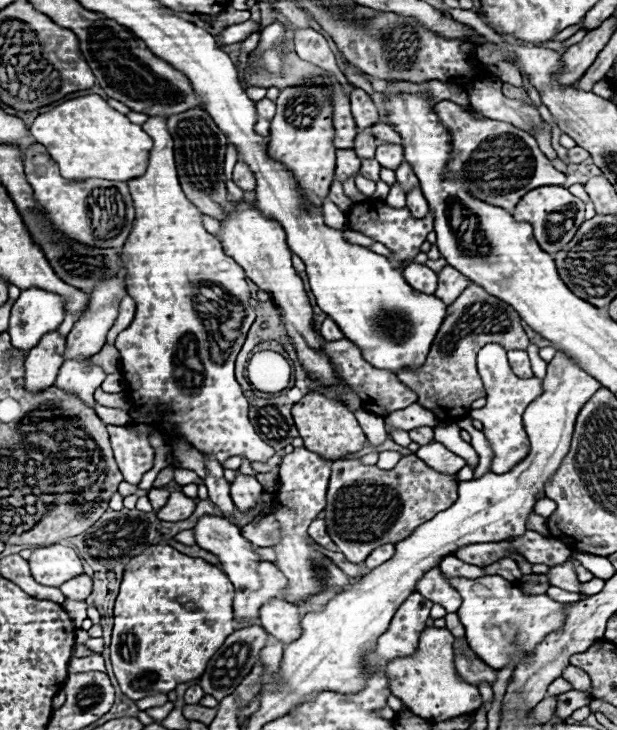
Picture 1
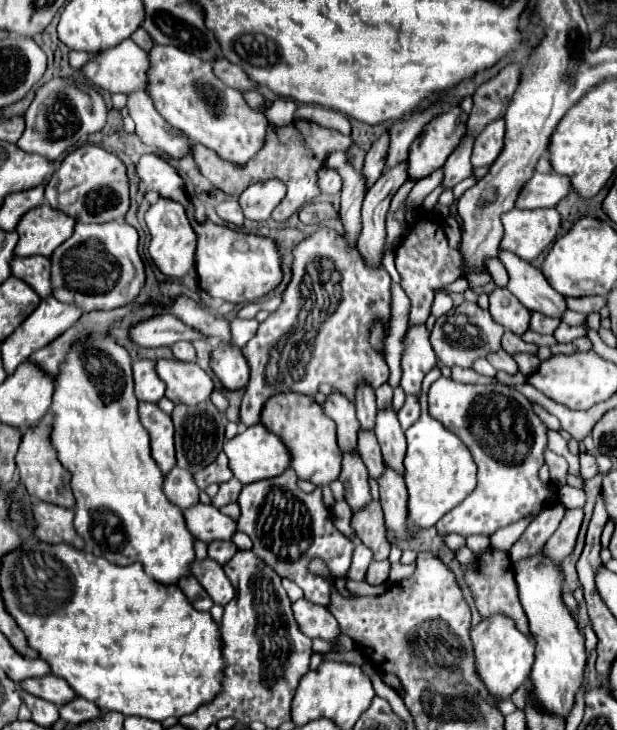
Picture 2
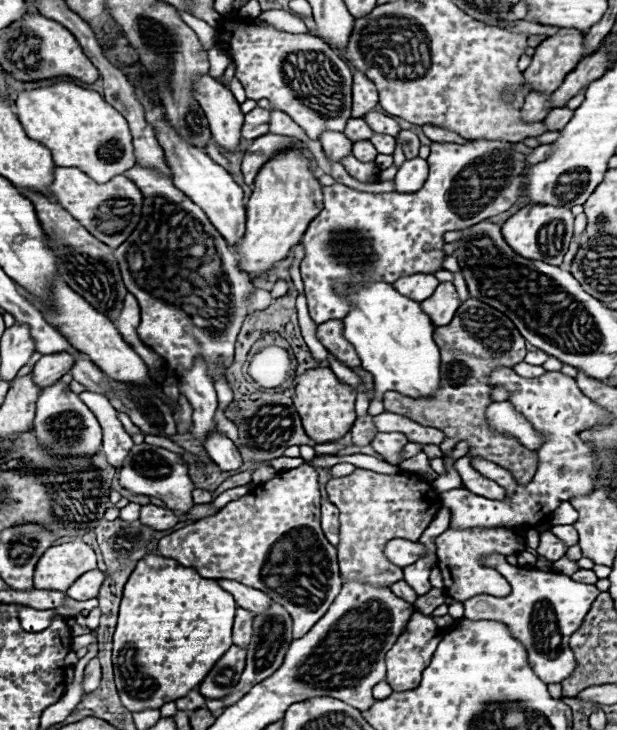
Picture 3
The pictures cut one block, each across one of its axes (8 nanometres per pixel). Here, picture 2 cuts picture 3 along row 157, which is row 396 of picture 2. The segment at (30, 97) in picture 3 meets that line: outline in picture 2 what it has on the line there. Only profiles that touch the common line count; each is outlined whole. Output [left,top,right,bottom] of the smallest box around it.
[50,334,194,584]

